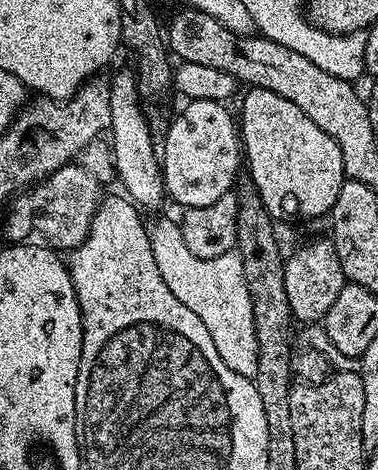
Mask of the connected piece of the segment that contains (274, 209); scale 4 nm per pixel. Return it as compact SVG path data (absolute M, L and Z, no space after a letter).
M249 88L242 99L242 119L240 115L240 146L244 152L245 166L250 166L248 178L254 182L260 193L260 201L264 201L264 209L271 219L294 219L299 215L302 219L314 219L317 215L325 216L336 201L336 193L340 193L340 185L344 178L340 145L332 141L304 109L296 109L292 101L280 97L280 93L272 93L272 89Z

